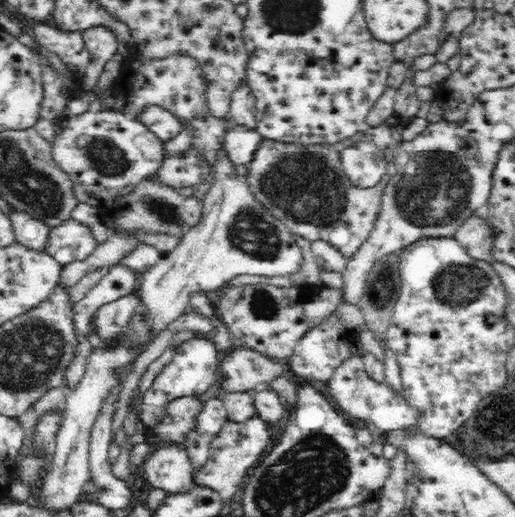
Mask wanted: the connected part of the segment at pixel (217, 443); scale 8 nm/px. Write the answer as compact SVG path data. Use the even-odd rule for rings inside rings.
M253 417L241 423L227 419L210 442L207 461L194 477L195 483L210 487L219 493L222 500L233 497L242 479L249 475L254 465L257 465L261 453L267 451L272 438L273 435L269 434L266 422L260 417Z

